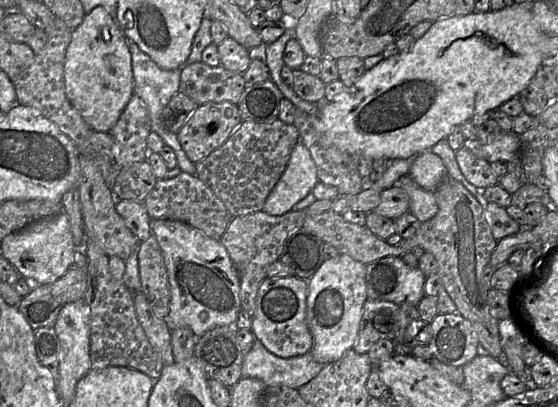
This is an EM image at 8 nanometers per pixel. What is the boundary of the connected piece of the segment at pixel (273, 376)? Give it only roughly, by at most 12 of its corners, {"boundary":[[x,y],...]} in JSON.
{"boundary":[[256,339],[242,378],[298,389],[323,366],[310,352],[278,357]]}

